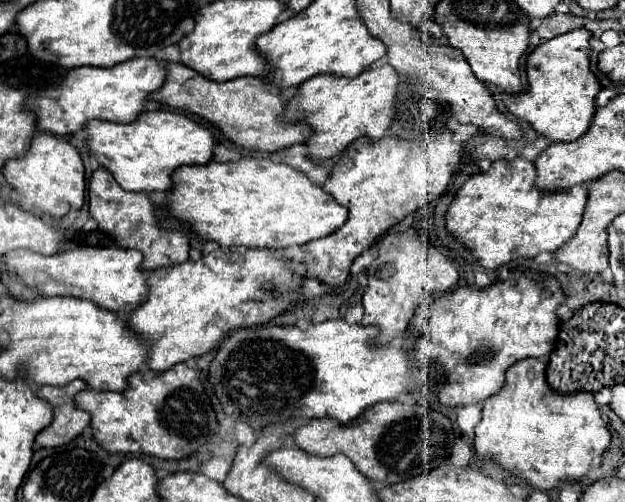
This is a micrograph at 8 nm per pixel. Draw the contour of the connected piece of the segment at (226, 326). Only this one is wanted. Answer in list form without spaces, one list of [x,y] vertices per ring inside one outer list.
[[[219,249],[203,255],[197,261],[185,261],[169,267],[155,269],[149,279],[149,297],[143,305],[135,309],[129,319],[129,325],[139,335],[153,341],[151,355],[147,359],[149,369],[153,371],[167,371],[177,363],[183,363],[191,357],[199,357],[211,349],[217,349],[227,335],[243,327],[259,327],[269,323],[271,319],[287,313],[289,309],[301,305],[305,301],[303,293],[299,291],[303,285],[303,277],[299,277],[291,267],[289,259],[277,255],[275,249]]]

